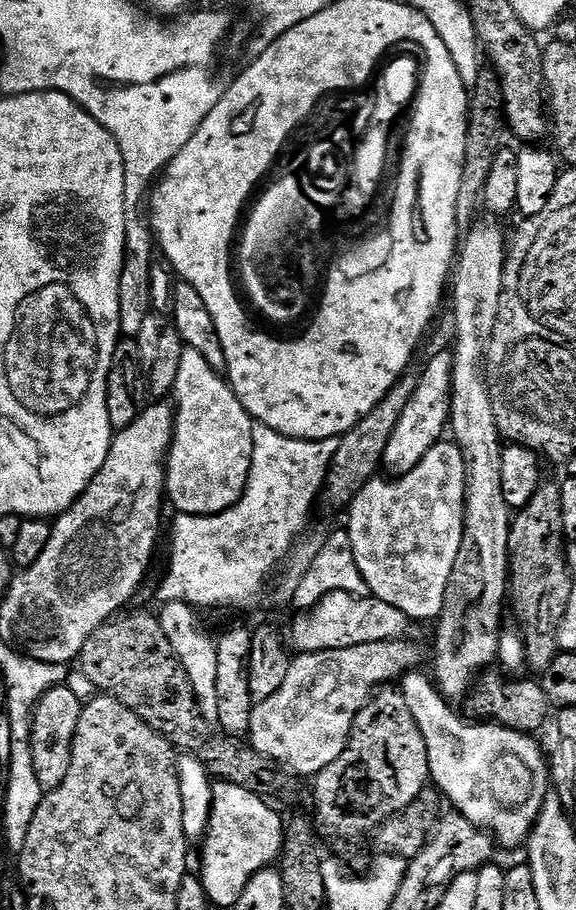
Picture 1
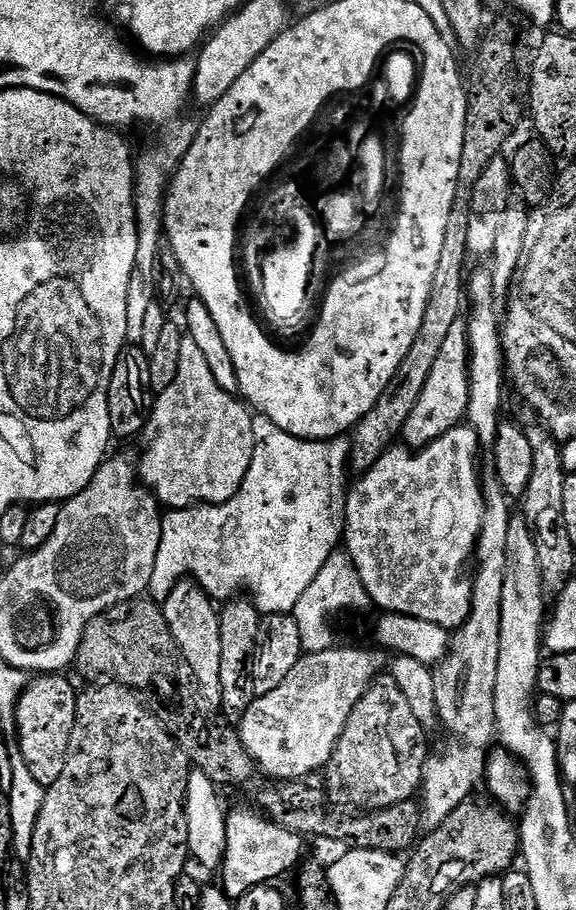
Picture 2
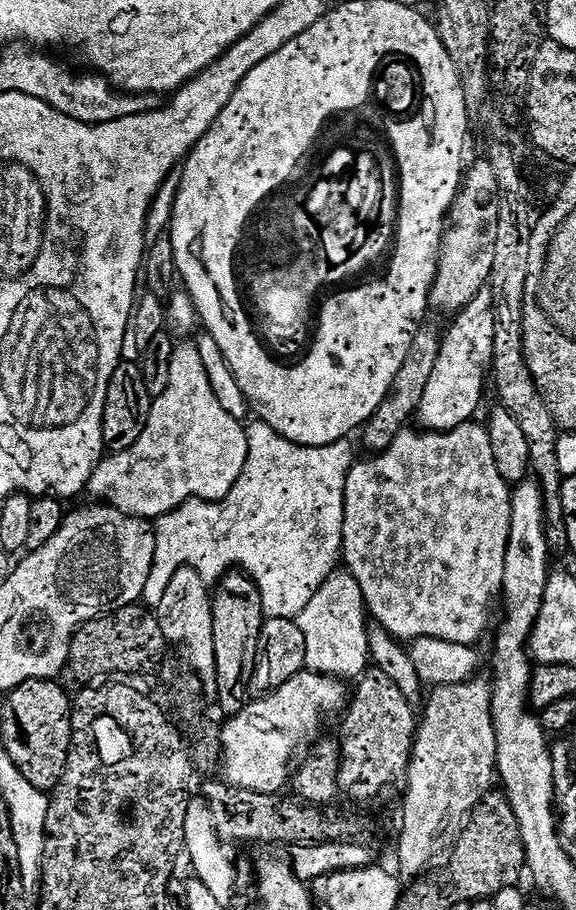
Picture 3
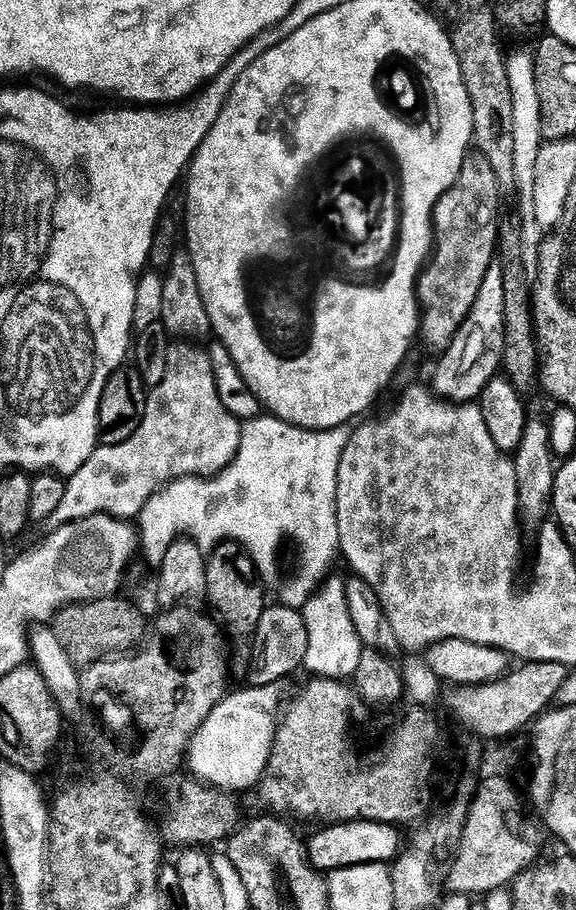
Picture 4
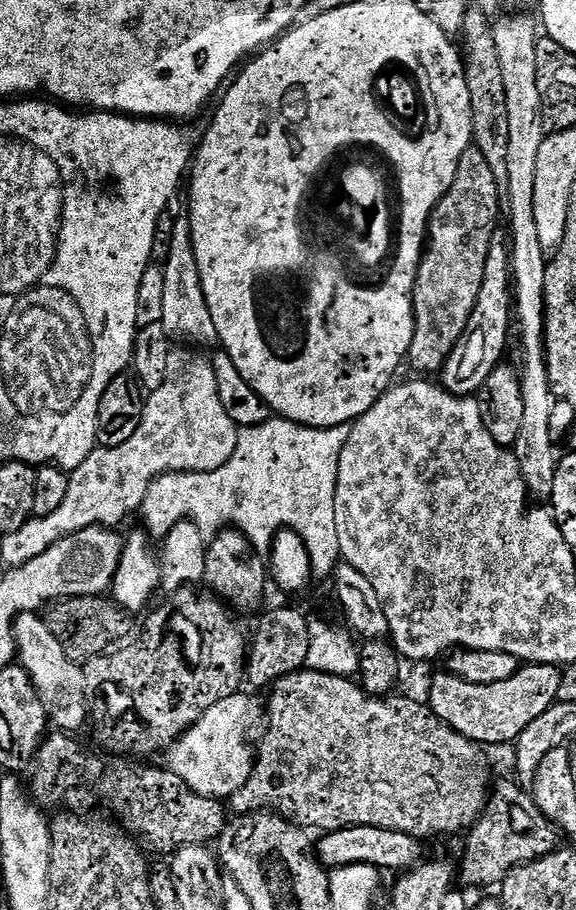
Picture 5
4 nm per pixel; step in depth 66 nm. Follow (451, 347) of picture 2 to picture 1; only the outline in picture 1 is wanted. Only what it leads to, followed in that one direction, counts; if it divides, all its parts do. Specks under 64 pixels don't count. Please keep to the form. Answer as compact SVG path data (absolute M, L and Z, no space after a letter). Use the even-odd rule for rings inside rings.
M451 351L433 356L427 361L429 364L425 366L424 372L419 373L418 386L406 404L406 410L402 410L402 418L398 420L398 426L394 426L394 434L390 434L390 442L386 446L383 467L389 468L393 477L404 476L414 470L414 466L426 458L428 451L445 439L452 415L453 359Z

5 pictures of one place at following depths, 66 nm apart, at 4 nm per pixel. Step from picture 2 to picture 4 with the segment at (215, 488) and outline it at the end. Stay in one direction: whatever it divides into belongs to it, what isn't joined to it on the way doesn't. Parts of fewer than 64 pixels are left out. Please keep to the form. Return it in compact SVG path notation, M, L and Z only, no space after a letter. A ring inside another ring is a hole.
M172 342L168 345L168 353L166 354L166 372L162 382L158 386L151 389L148 393L148 401L146 402L146 410L142 418L142 426L138 426L138 430L134 430L134 438L130 438L126 442L122 442L118 446L106 446L100 444L94 450L94 454L90 454L90 458L83 466L72 476L67 477L65 493L62 497L62 504L58 506L54 520L57 525L69 524L75 520L82 518L90 518L91 516L117 516L120 520L131 521L133 518L139 517L141 510L152 500L157 492L168 487L174 480L185 480L187 476L202 476L205 478L215 478L227 468L228 463L238 454L238 446L240 445L240 429L241 421L231 416L227 412L226 407L222 406L222 401L218 396L218 386L215 385L215 370L211 365L207 351L203 347L197 346L192 342Z

